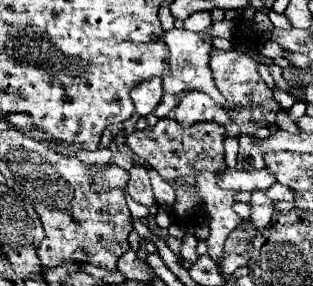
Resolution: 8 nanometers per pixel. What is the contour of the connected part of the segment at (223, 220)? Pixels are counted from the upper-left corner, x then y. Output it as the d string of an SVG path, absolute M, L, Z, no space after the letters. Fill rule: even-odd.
M161 119L155 127L147 127L143 131L135 131L133 135L127 137L127 145L131 147L131 151L135 151L137 155L141 155L143 159L147 159L147 163L165 179L165 181L173 181L179 177L195 177L197 185L195 191L189 191L187 187L177 187L175 185L175 193L177 193L177 203L173 205L173 213L179 225L193 221L193 217L207 217L209 219L209 229L211 235L207 239L207 247L209 247L209 257L213 259L213 263L219 267L221 265L221 257L223 257L223 243L229 237L229 233L233 229L237 229L245 219L239 217L231 205L233 205L233 195L235 191L225 191L217 187L217 175L221 169L225 169L225 149L223 149L223 141L225 141L225 131L221 129L221 125L217 123L199 123L193 127L181 127L177 121L173 119Z

